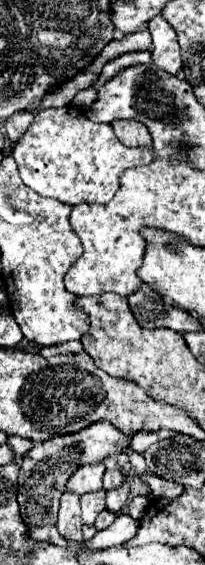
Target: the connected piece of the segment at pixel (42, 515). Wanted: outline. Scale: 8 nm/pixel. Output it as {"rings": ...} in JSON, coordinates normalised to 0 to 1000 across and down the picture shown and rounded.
{"rings":[[[488,745],[488,749],[459,749],[459,752],[439,752],[380,766],[302,770],[302,773],[166,788],[137,798],[137,805],[107,809],[98,841],[88,841],[98,908],[107,908],[107,919],[117,919],[146,947],[156,947],[156,954],[302,965],[302,947],[273,936],[273,904],[283,904],[293,876],[322,865],[312,862],[322,851],[351,844],[351,837],[380,827],[400,827],[420,819],[507,816],[527,805],[576,805],[624,788],[634,788],[634,773],[585,766],[527,745]]]}

